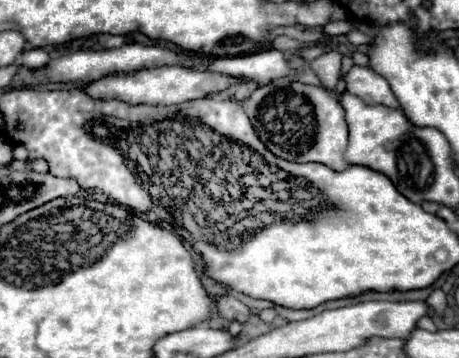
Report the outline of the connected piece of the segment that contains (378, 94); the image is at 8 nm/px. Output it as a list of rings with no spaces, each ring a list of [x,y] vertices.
[[[352,66],[344,76],[346,90],[358,98],[362,98],[366,104],[384,104],[398,108],[398,100],[386,82],[378,72],[364,66]]]

